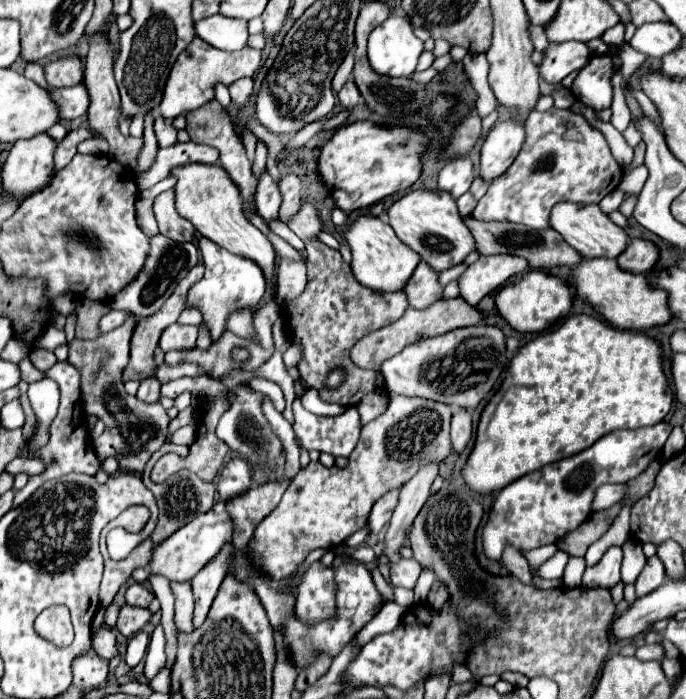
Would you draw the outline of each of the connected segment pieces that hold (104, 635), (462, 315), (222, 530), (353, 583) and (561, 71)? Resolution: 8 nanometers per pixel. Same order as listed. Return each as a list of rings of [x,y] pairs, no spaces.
[[[101,628],[99,634],[97,634],[97,640],[95,640],[95,648],[97,652],[107,658],[107,660],[113,660],[113,658],[119,658],[119,650],[117,649],[117,632],[115,629]]]
[[[461,296],[457,298],[447,298],[447,300],[439,300],[435,304],[431,304],[429,308],[425,310],[417,310],[417,308],[407,308],[405,314],[389,324],[389,326],[383,326],[381,330],[375,330],[371,332],[369,336],[361,338],[353,350],[351,350],[351,360],[361,366],[361,368],[373,368],[379,372],[379,366],[385,358],[391,358],[395,356],[397,352],[403,350],[405,344],[411,344],[413,340],[417,338],[425,338],[425,336],[437,336],[437,334],[445,334],[453,328],[463,328],[463,326],[477,326],[479,322],[483,320],[483,312],[477,310],[475,306],[467,304]]]
[[[209,510],[205,516],[197,516],[187,526],[173,532],[173,536],[165,538],[161,544],[153,548],[153,556],[149,562],[149,574],[159,574],[169,578],[171,582],[185,582],[191,580],[219,550],[225,542],[231,542],[233,522],[225,510]]]
[[[345,562],[337,568],[337,616],[327,620],[325,624],[315,624],[313,628],[305,628],[305,624],[297,624],[297,616],[289,618],[285,628],[285,640],[289,640],[289,648],[293,648],[293,660],[297,660],[297,668],[309,664],[309,652],[313,648],[321,648],[321,652],[333,652],[337,656],[341,648],[373,618],[375,606],[379,604],[379,592],[373,584],[371,572],[359,562]]]
[[[565,42],[565,44],[549,44],[545,50],[545,60],[539,68],[543,80],[557,84],[573,70],[579,70],[589,60],[591,52],[585,43]]]

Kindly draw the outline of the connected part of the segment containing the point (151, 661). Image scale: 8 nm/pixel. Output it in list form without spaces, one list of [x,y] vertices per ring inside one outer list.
[[[157,624],[153,634],[151,634],[151,642],[149,642],[149,650],[147,650],[147,658],[145,658],[145,676],[151,680],[159,668],[165,666],[165,634],[163,634],[163,626]]]

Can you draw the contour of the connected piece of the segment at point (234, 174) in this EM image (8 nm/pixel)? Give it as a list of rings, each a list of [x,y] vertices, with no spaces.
[[[211,100],[209,104],[205,104],[205,108],[199,108],[197,112],[187,114],[187,132],[189,132],[193,142],[213,146],[213,148],[217,148],[221,152],[221,160],[217,164],[221,168],[225,168],[227,174],[231,176],[231,180],[237,184],[237,188],[241,192],[241,198],[243,198],[243,204],[251,204],[255,200],[255,196],[257,196],[257,178],[251,172],[251,162],[249,162],[247,154],[245,154],[245,146],[235,136],[231,120],[227,118],[225,108],[221,108],[221,104],[217,100]]]

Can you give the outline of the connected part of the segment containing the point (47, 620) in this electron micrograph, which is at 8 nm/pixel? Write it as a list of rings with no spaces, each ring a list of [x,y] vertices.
[[[51,606],[37,618],[37,634],[57,648],[65,648],[73,642],[73,626],[69,610],[65,606]]]

